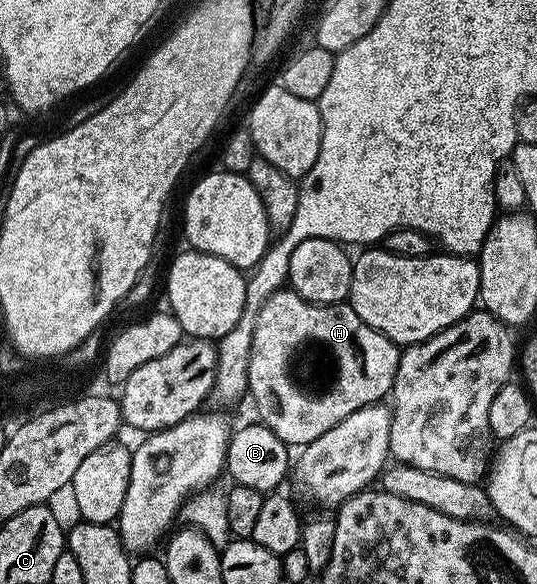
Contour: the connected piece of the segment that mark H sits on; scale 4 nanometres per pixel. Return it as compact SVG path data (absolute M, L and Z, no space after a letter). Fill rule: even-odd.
M288 287L280 288L263 302L255 318L255 334L251 338L251 358L247 378L247 396L257 407L260 423L267 425L283 443L304 446L315 442L319 434L327 434L331 426L339 426L347 414L363 410L363 406L382 403L392 393L395 370L402 349L379 330L367 326L352 304L312 304Z

